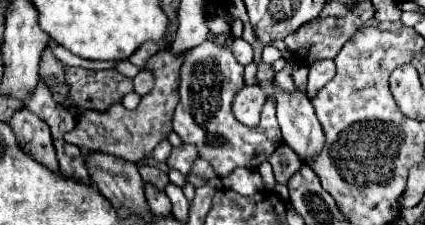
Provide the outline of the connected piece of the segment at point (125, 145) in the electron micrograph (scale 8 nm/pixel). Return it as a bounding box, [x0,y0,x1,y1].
[66,51,184,163]

